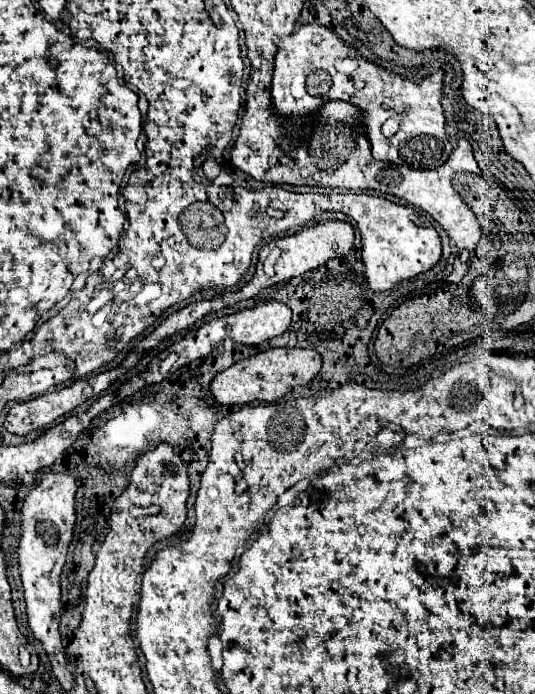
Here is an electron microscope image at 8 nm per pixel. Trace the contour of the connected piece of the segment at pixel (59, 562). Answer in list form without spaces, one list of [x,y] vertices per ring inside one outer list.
[[[48,472],[42,476],[40,484],[30,490],[30,494],[24,500],[22,508],[22,538],[18,546],[18,562],[20,562],[20,576],[24,584],[24,596],[26,596],[26,616],[28,626],[48,652],[48,658],[52,662],[52,668],[56,662],[62,662],[64,648],[60,640],[60,614],[62,614],[62,602],[60,602],[60,576],[62,568],[66,564],[68,546],[74,536],[76,526],[76,480],[70,474],[54,474]]]

